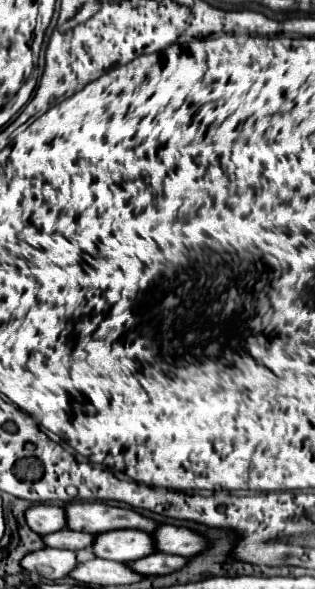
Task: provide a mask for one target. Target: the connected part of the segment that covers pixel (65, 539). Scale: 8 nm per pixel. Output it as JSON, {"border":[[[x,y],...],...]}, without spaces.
{"border":[[[60,530],[58,534],[48,534],[42,536],[46,546],[50,548],[66,548],[66,550],[82,550],[82,548],[90,548],[96,540],[96,534],[82,534],[76,530]]]}

